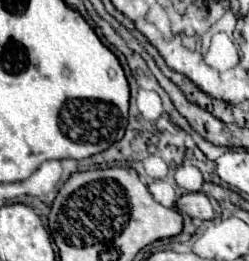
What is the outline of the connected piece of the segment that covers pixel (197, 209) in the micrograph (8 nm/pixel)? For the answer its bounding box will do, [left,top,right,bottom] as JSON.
[176,192,216,220]

